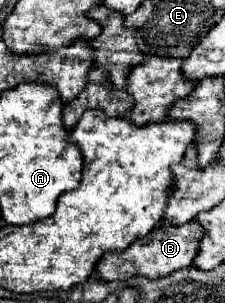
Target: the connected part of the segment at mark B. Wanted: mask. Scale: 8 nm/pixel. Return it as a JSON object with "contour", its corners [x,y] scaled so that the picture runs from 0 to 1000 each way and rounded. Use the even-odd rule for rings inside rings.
{"contour":[[[831,733],[813,746],[733,746],[707,759],[680,759],[644,785],[591,799],[573,825],[556,832],[484,832],[458,838],[449,858],[422,878],[422,898],[467,931],[520,931],[582,911],[653,911],[653,917],[724,917],[733,904],[760,904],[769,891],[804,891],[822,878],[849,878],[858,851],[876,845],[884,799],[893,799],[893,746],[867,733]]]}

